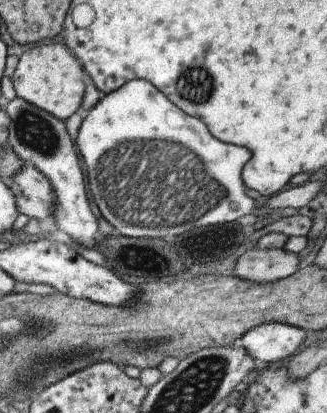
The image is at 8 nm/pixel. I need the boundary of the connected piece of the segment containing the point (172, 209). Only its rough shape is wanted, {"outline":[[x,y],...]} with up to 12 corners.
{"outline":[[141,79],[74,140],[120,234],[253,214],[250,153]]}

